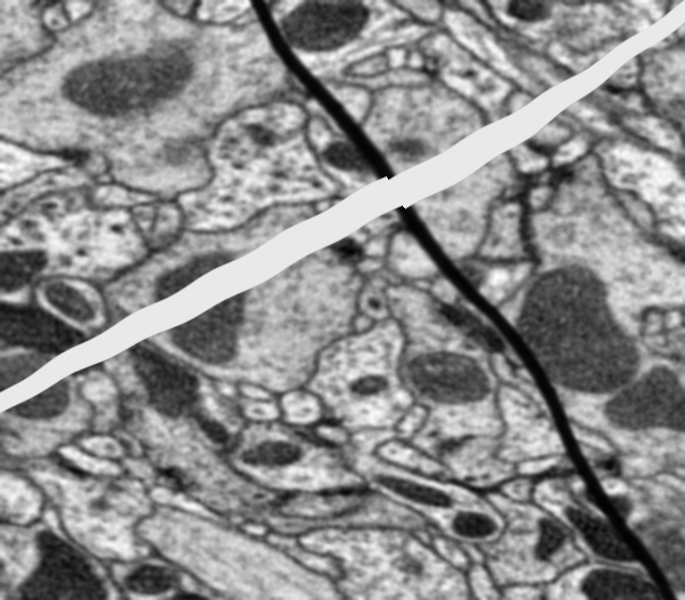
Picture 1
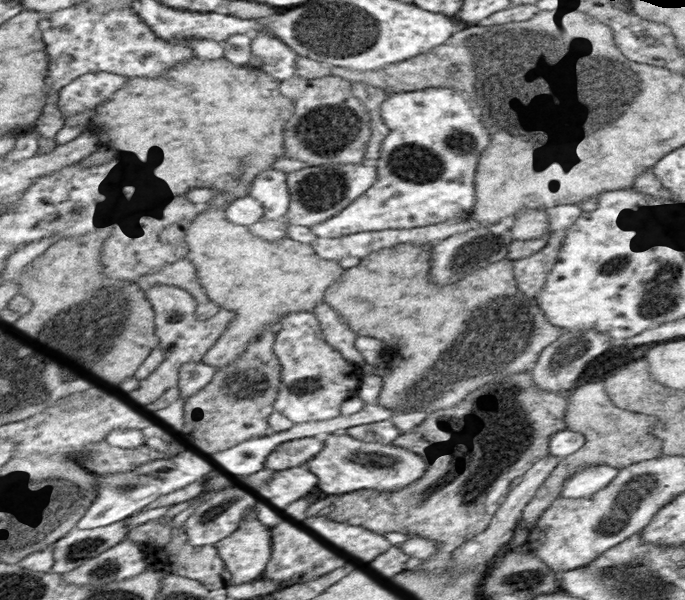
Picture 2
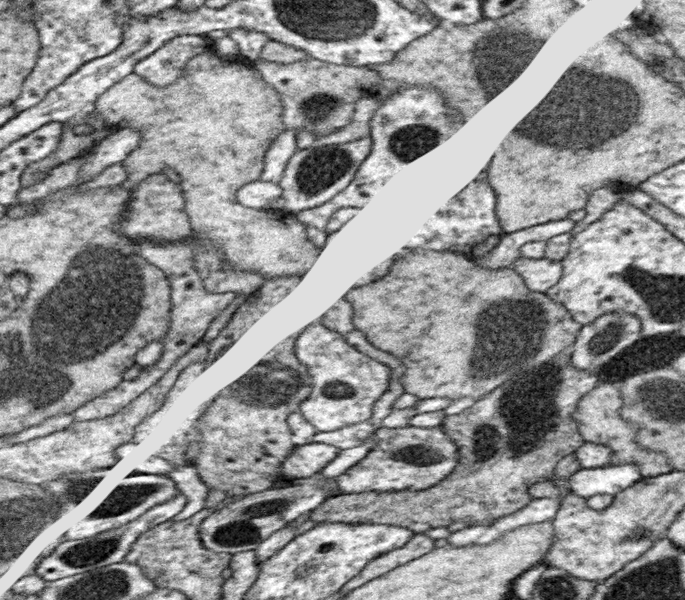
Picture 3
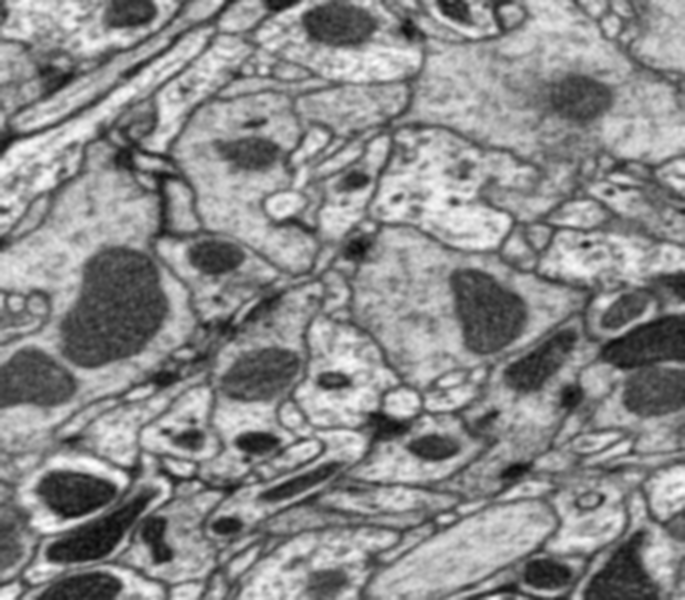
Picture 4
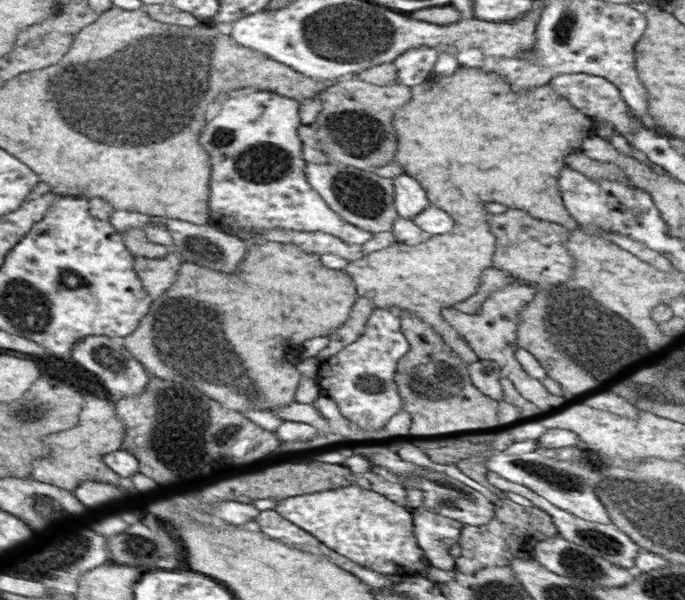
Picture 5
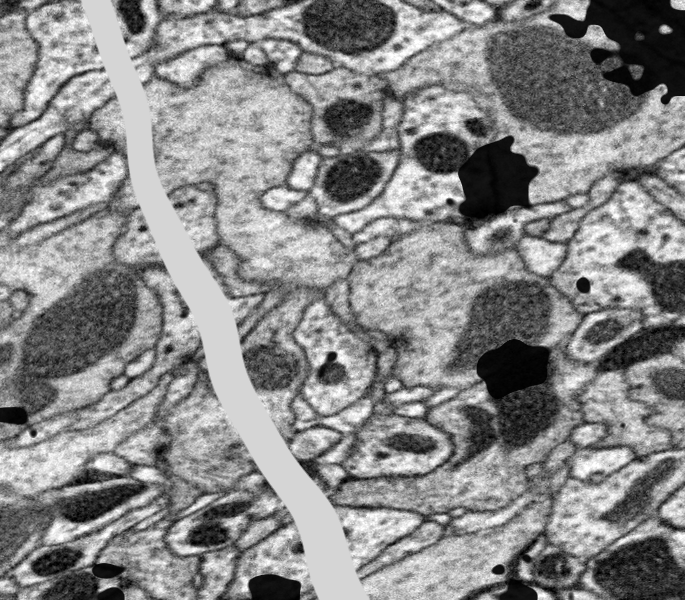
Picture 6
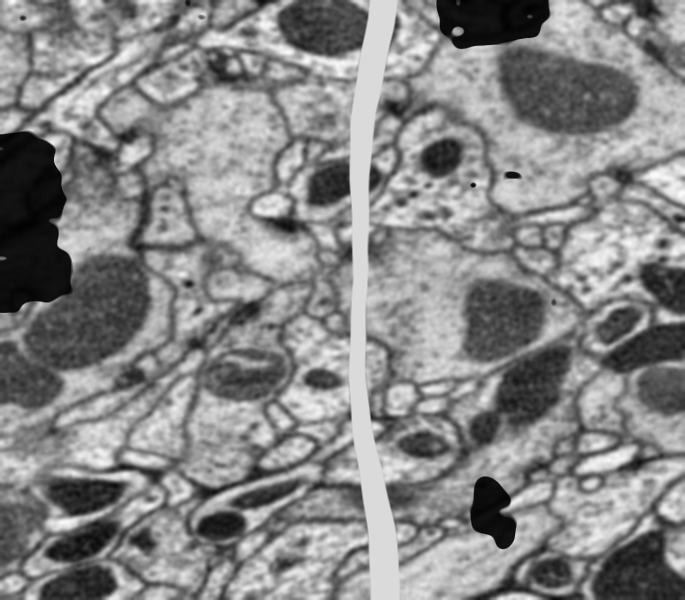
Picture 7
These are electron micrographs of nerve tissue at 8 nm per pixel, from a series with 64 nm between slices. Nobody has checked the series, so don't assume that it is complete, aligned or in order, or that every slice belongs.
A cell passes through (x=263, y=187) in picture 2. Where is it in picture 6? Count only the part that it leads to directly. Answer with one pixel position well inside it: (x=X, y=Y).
(x=303, y=173)

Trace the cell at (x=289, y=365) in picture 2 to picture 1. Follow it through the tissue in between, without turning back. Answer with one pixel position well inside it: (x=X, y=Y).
(x=358, y=376)

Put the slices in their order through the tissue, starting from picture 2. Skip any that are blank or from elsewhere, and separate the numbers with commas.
2, 5, 6, 3, 7, 1, 4

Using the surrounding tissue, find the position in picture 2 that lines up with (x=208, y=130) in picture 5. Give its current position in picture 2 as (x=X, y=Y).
(x=475, y=129)

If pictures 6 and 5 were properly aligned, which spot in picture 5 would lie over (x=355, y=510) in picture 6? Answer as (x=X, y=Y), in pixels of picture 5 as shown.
(x=340, y=495)

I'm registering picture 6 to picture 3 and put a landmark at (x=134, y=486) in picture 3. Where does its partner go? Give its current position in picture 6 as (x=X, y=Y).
(x=107, y=489)

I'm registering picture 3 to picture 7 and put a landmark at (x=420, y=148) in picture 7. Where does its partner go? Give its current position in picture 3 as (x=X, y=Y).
(x=395, y=134)

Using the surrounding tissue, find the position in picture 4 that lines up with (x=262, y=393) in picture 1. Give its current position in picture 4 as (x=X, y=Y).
(x=434, y=385)

